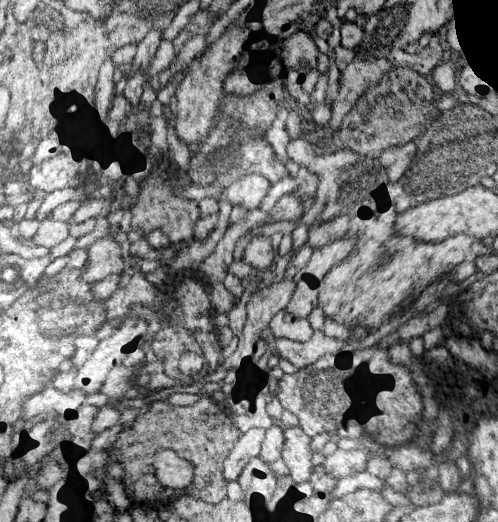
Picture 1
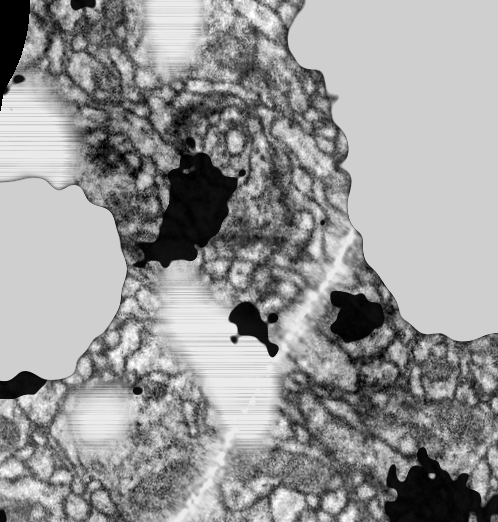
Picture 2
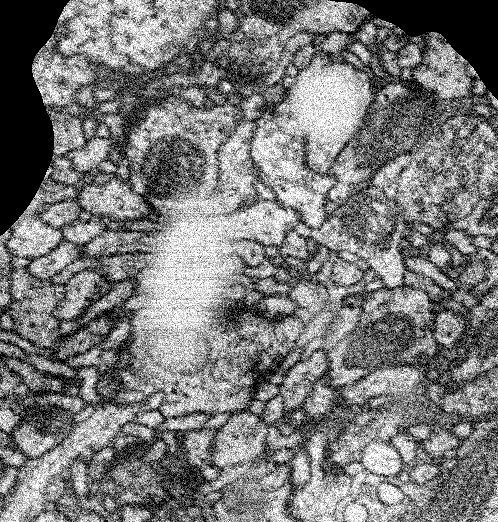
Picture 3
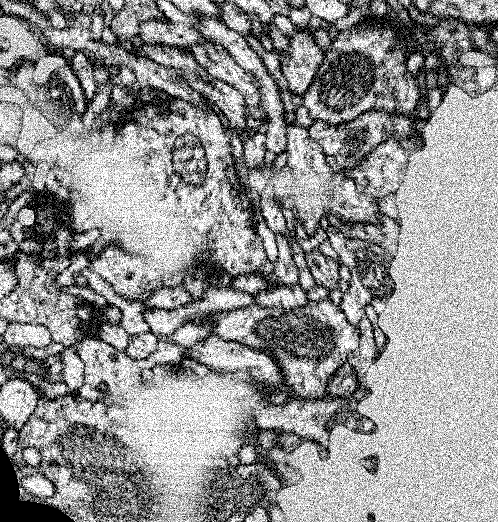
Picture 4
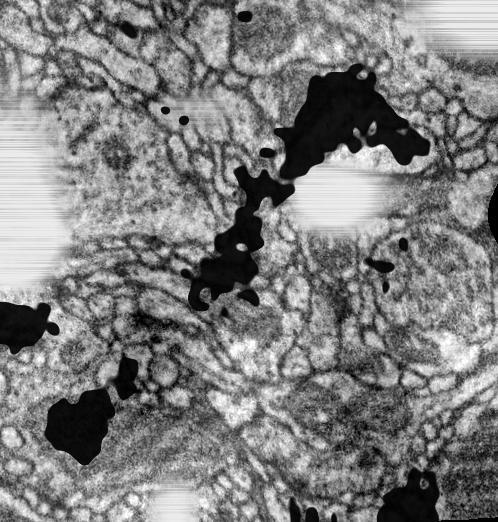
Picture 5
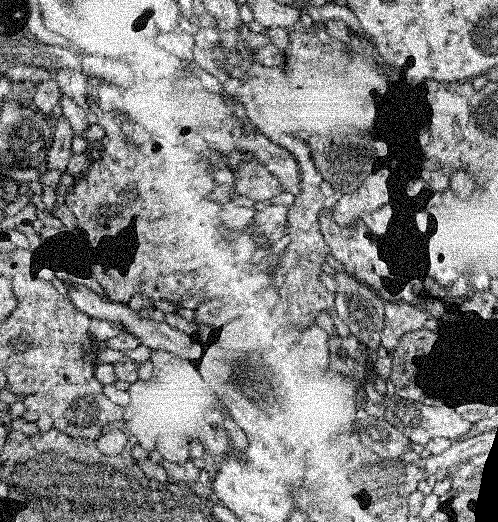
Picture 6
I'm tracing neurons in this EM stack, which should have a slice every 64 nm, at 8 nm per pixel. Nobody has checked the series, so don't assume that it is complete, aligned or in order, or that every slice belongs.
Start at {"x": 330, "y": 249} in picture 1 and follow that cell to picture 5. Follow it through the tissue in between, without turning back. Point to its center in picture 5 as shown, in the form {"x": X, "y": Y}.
{"x": 248, "y": 127}

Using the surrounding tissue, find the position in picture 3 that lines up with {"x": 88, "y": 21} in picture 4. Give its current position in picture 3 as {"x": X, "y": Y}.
{"x": 8, "y": 359}

